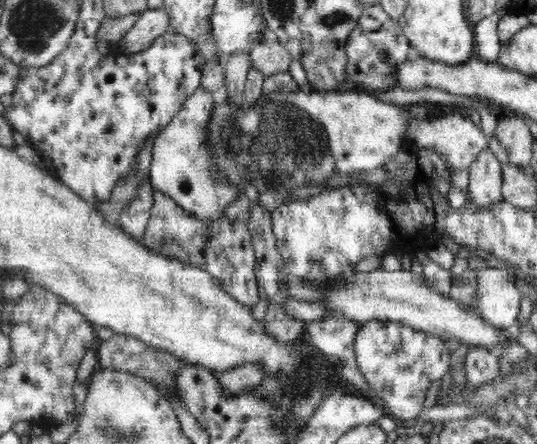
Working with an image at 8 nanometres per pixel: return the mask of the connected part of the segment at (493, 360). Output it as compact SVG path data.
M470 347L465 358L468 389L473 391L499 378L500 365L496 352L486 347Z

